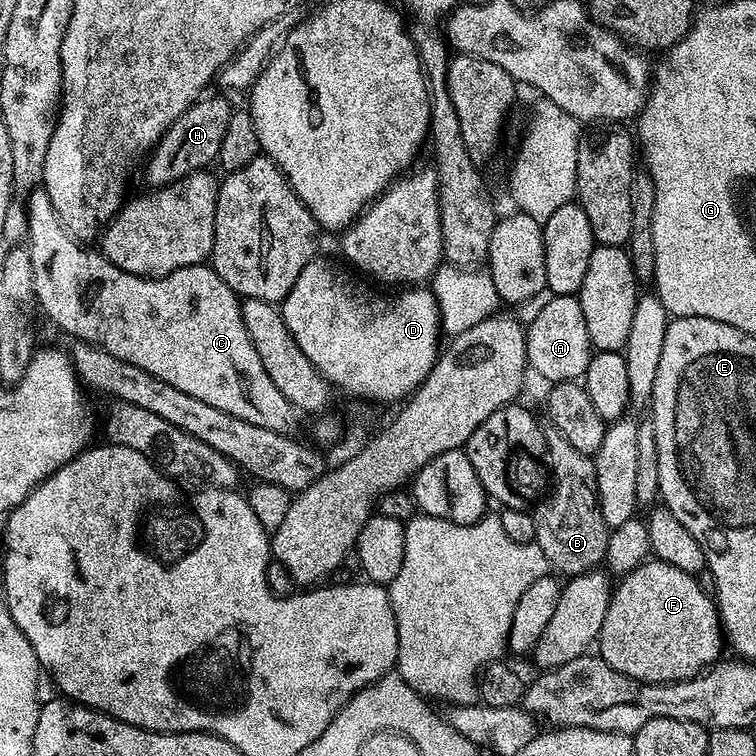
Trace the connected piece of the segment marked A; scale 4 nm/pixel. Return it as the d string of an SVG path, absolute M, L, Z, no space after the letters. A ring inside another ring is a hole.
M551 295L548 300L525 331L528 368L548 384L581 379L588 369L593 347L589 341L589 330L586 328L579 297Z

